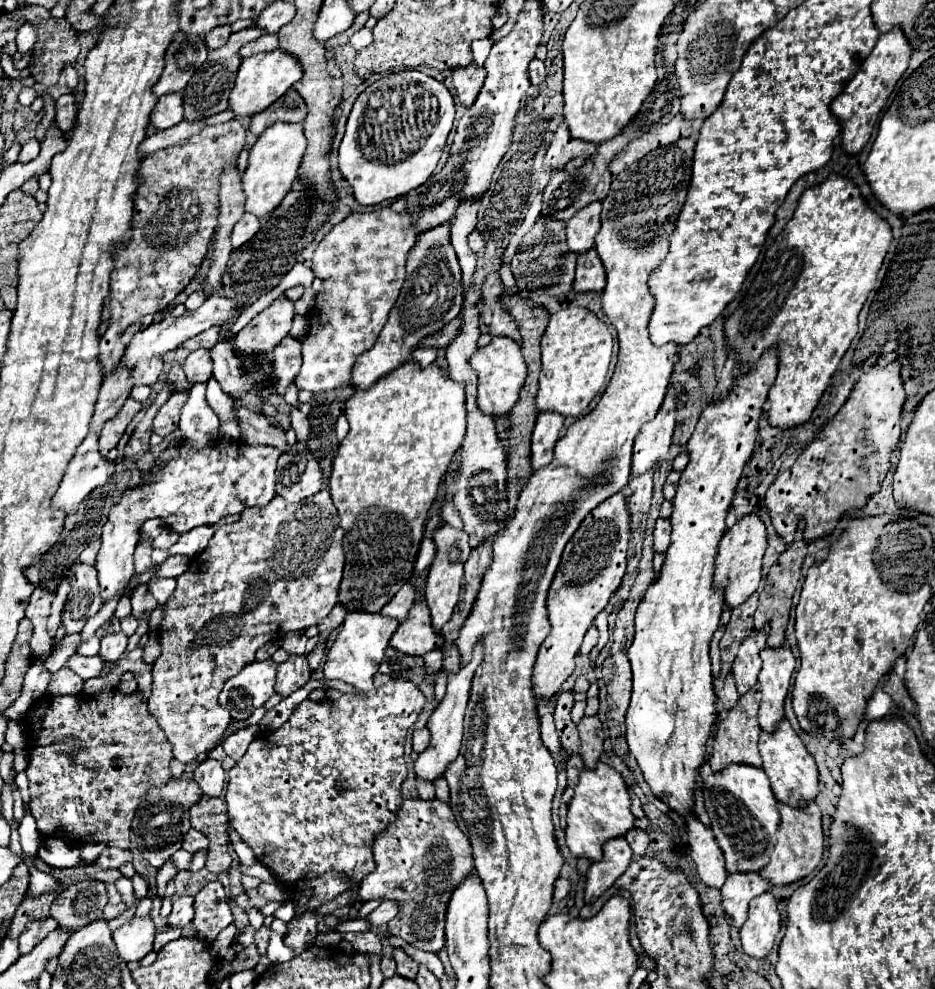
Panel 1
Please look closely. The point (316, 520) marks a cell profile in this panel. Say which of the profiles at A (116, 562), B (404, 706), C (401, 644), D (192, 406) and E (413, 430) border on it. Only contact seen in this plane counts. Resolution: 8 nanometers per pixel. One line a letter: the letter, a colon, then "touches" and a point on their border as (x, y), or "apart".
A: touches (259, 506)
B: apart
C: apart
D: apart
E: touches (341, 540)

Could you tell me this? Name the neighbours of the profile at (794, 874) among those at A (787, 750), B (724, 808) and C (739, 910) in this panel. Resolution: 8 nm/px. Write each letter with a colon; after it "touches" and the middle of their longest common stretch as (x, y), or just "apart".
A: touches (799, 807)
B: touches (776, 838)
C: touches (764, 878)

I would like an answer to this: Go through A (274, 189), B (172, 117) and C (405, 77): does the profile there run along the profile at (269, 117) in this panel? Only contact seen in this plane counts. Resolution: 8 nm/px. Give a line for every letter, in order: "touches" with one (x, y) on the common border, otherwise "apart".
A: touches (277, 122)
B: apart
C: apart

